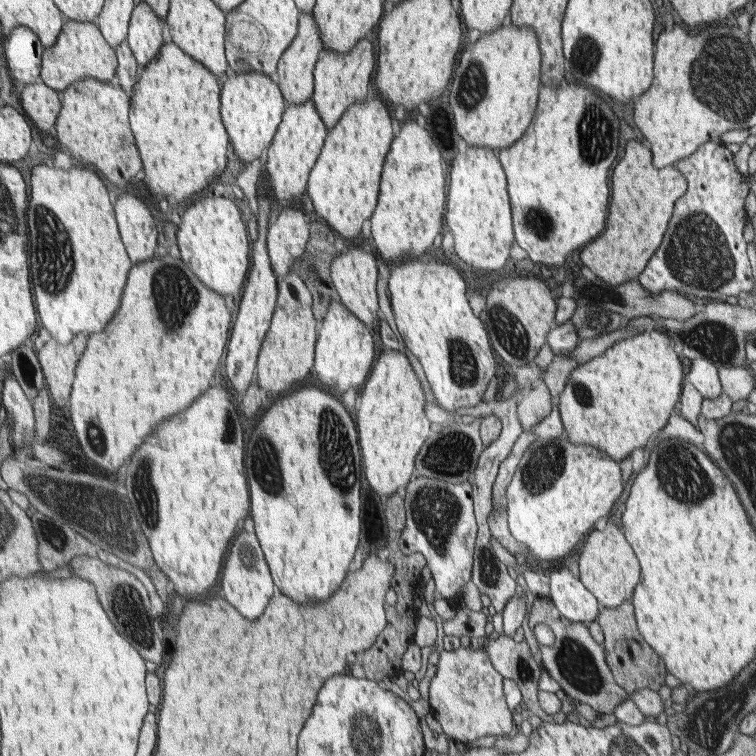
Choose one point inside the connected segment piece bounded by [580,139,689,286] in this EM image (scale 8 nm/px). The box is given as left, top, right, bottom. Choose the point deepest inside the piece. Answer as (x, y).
(644, 196)

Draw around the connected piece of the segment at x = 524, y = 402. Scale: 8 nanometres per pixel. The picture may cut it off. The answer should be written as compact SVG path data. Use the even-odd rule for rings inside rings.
M543 380L532 389L527 390L521 397L518 405L518 416L522 423L522 428L531 430L534 426L537 426L543 418L546 418L550 414L550 411L553 409L553 401L556 403L548 385Z

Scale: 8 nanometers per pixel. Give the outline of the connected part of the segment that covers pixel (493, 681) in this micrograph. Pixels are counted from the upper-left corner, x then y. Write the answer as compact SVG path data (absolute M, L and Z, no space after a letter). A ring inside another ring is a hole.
M460 647L454 651L444 650L438 657L436 675L430 680L429 704L444 734L470 746L503 734L513 736L519 725L514 721L514 710L510 710L510 698L506 698L506 676L494 666L486 649Z

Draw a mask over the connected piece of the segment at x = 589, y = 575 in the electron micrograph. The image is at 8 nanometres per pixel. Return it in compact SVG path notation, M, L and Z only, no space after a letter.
M608 524L604 530L594 529L594 532L587 535L577 562L581 581L607 608L616 608L631 599L642 580L642 566L634 546L625 537L623 530L614 524Z

